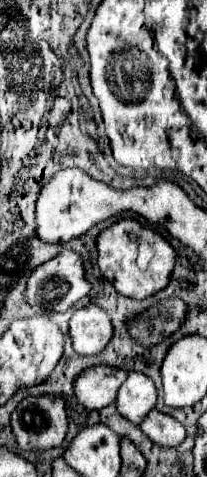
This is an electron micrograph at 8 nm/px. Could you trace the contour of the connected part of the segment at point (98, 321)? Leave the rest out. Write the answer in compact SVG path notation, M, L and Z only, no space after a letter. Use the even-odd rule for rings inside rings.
M87 306L73 312L69 322L69 338L75 354L97 354L111 340L111 318L99 306Z

